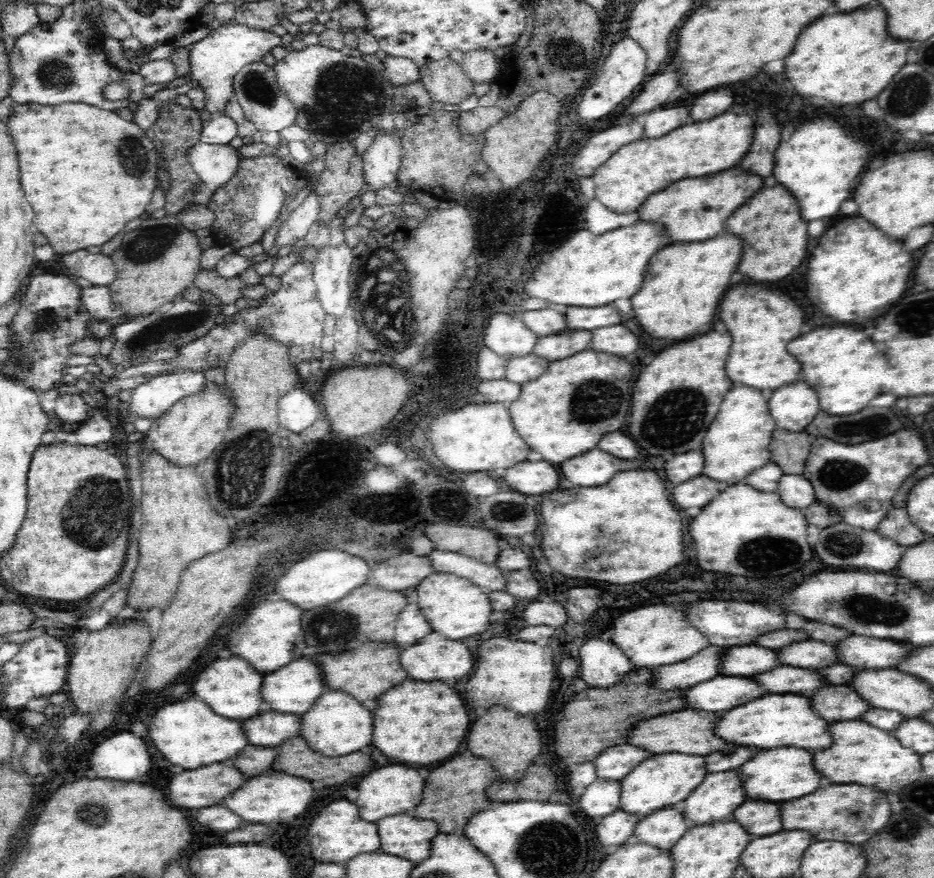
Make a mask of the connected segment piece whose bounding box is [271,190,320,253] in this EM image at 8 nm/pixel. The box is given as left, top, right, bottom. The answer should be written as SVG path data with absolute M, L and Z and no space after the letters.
M311 190L303 200L303 202L291 212L289 219L283 224L283 227L276 233L276 238L274 241L274 249L272 253L276 252L277 249L288 246L289 244L294 244L297 240L301 240L306 236L310 226L316 222L320 214L320 199L318 199L318 193L316 190Z

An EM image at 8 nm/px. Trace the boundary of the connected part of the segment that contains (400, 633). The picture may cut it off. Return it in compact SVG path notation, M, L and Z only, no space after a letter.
M416 603L406 604L398 614L398 620L394 625L396 625L394 630L396 638L393 643L397 646L412 646L433 631Z

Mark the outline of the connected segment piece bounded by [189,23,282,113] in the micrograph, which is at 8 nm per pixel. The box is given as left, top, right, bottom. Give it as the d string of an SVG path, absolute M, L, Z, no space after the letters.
M223 23L217 30L193 45L189 54L191 82L199 82L198 87L204 91L205 109L214 113L224 110L230 98L234 97L233 83L236 74L241 72L244 66L260 62L266 52L281 46L282 43L281 37L272 32L249 28L242 24Z

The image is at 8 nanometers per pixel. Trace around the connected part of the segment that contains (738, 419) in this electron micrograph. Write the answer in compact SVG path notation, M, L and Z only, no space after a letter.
M746 385L736 386L726 394L718 416L710 424L704 438L704 474L708 478L732 486L736 482L744 482L746 476L770 461L769 446L777 428L768 410L768 398L762 394L766 396L765 392Z

